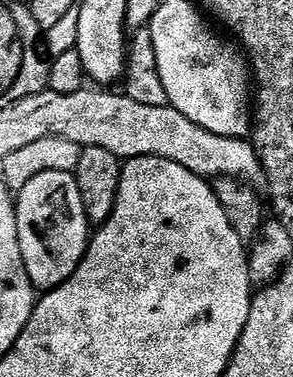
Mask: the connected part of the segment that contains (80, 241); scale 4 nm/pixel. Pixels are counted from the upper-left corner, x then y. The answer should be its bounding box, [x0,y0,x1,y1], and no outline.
[16,172,92,291]

